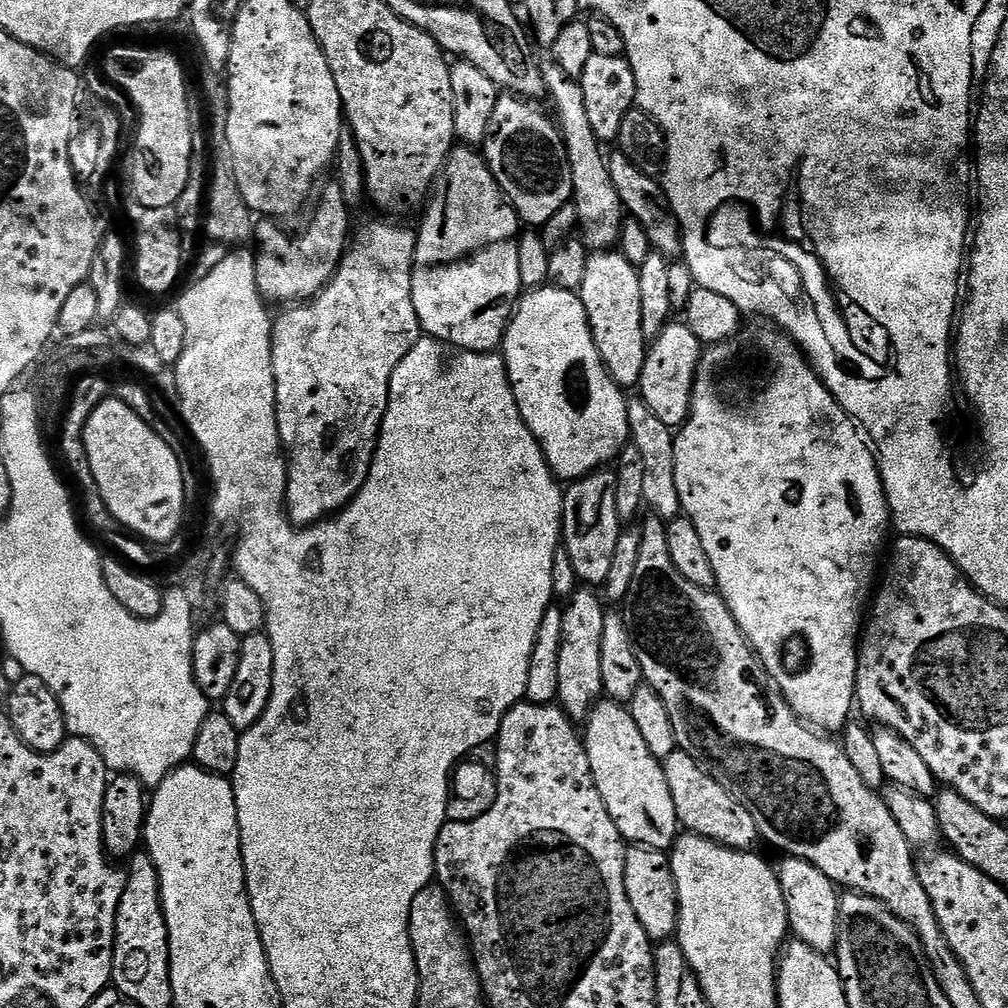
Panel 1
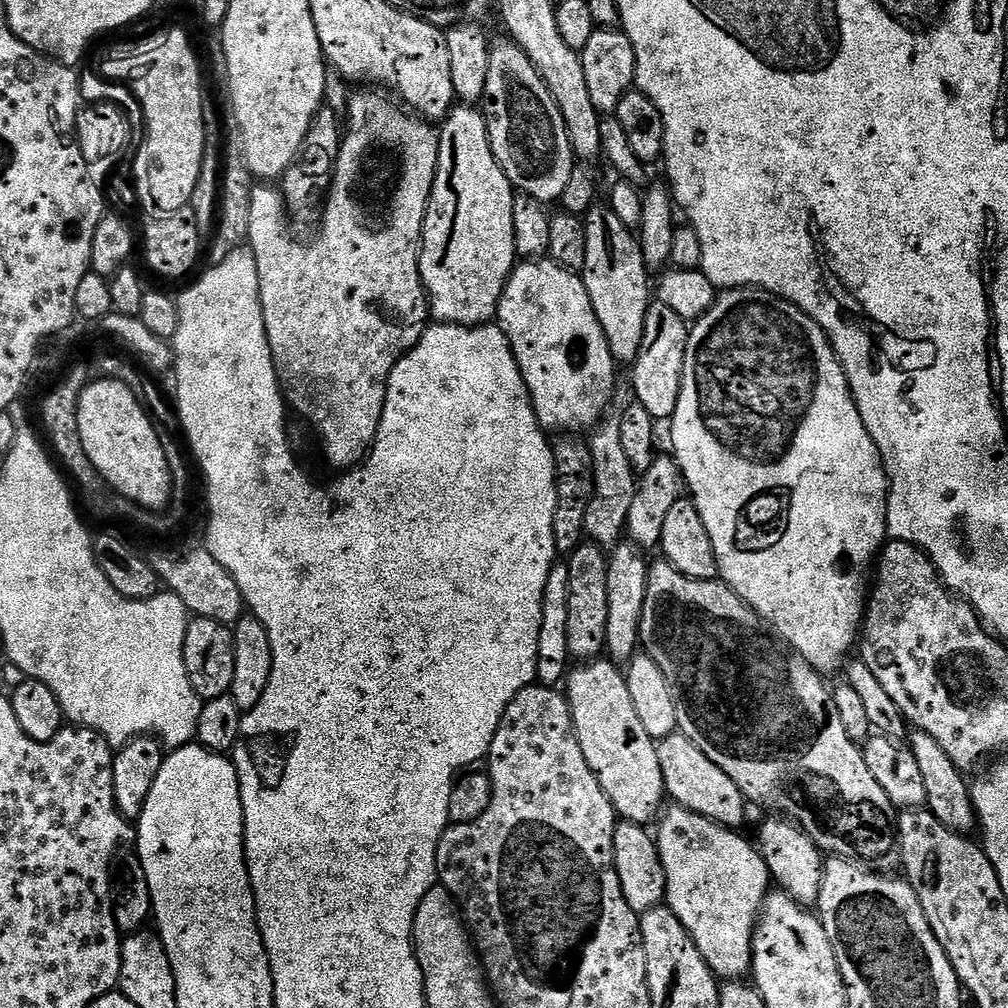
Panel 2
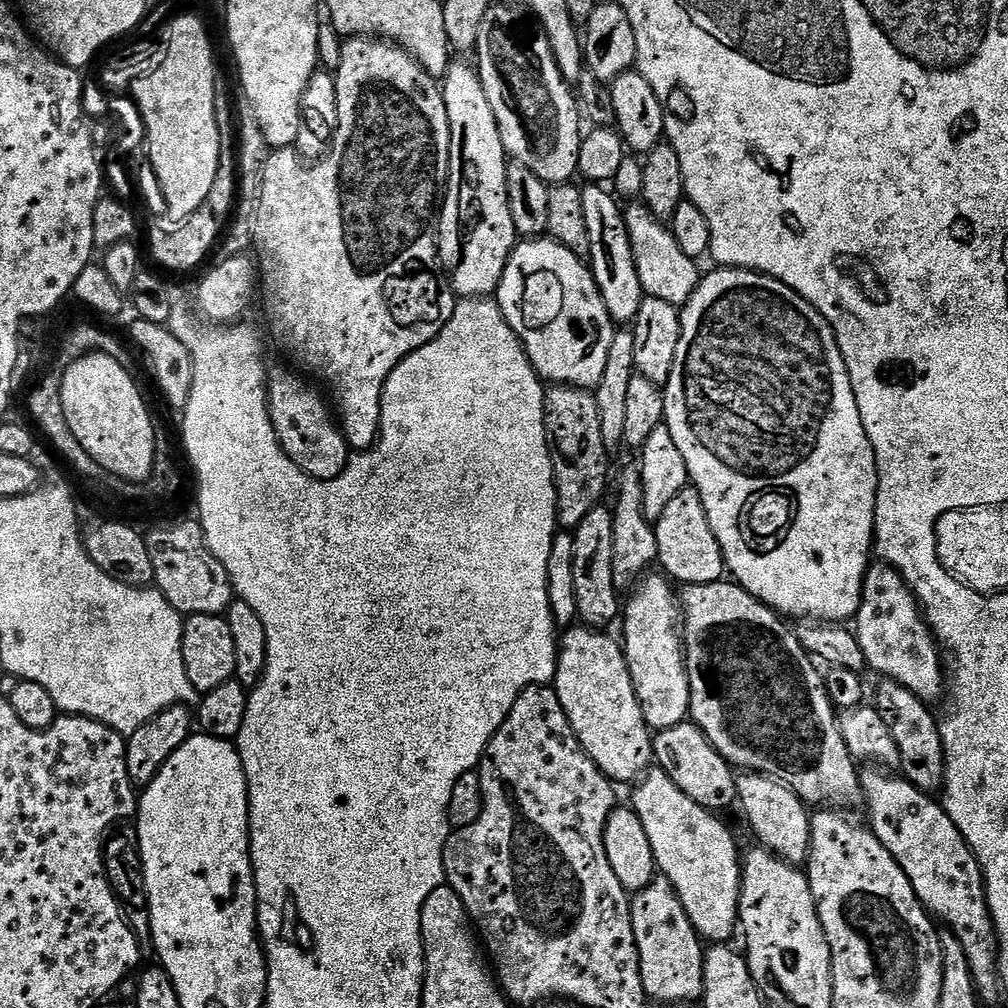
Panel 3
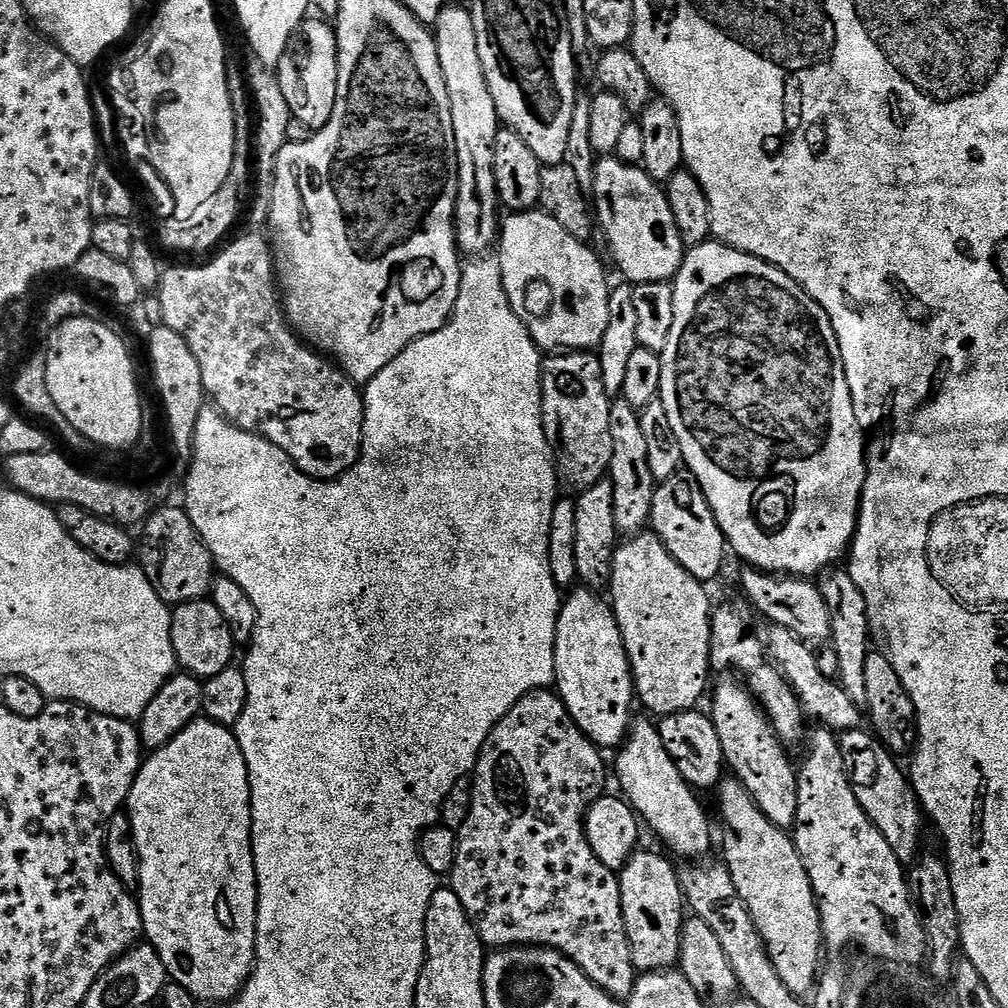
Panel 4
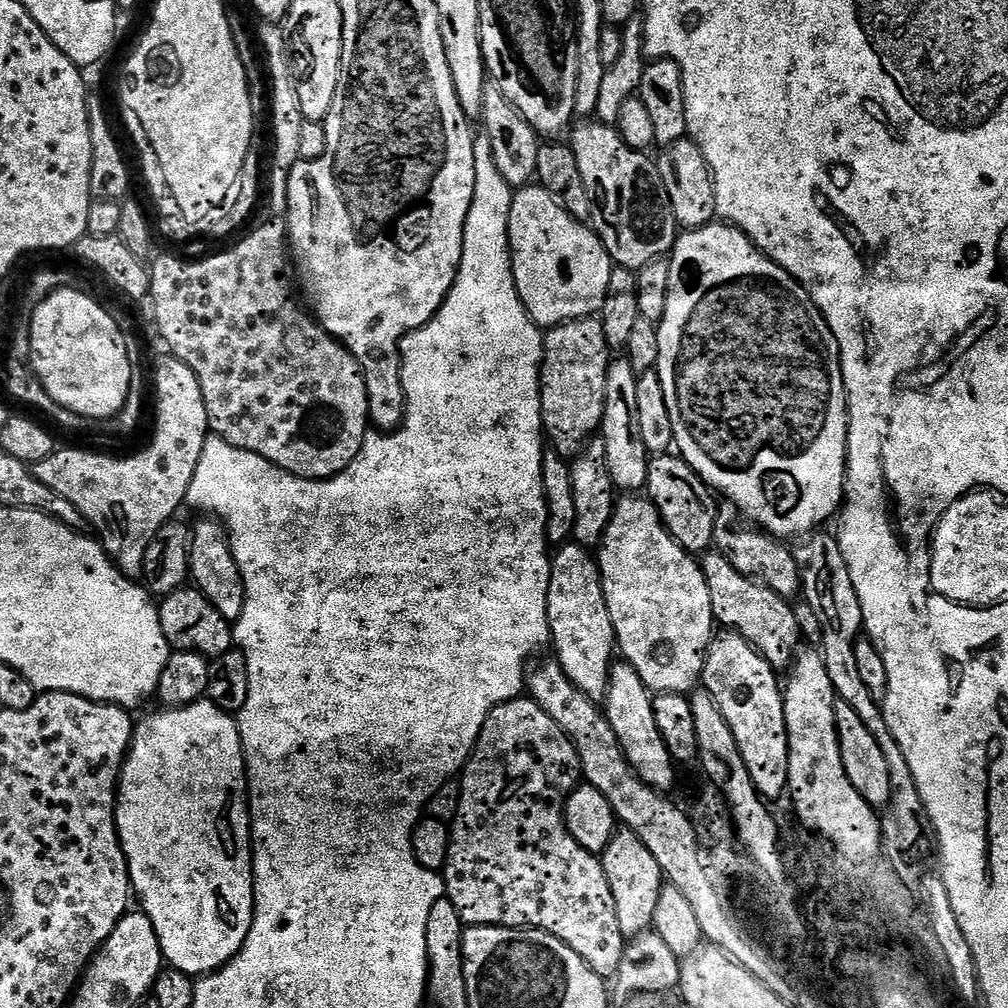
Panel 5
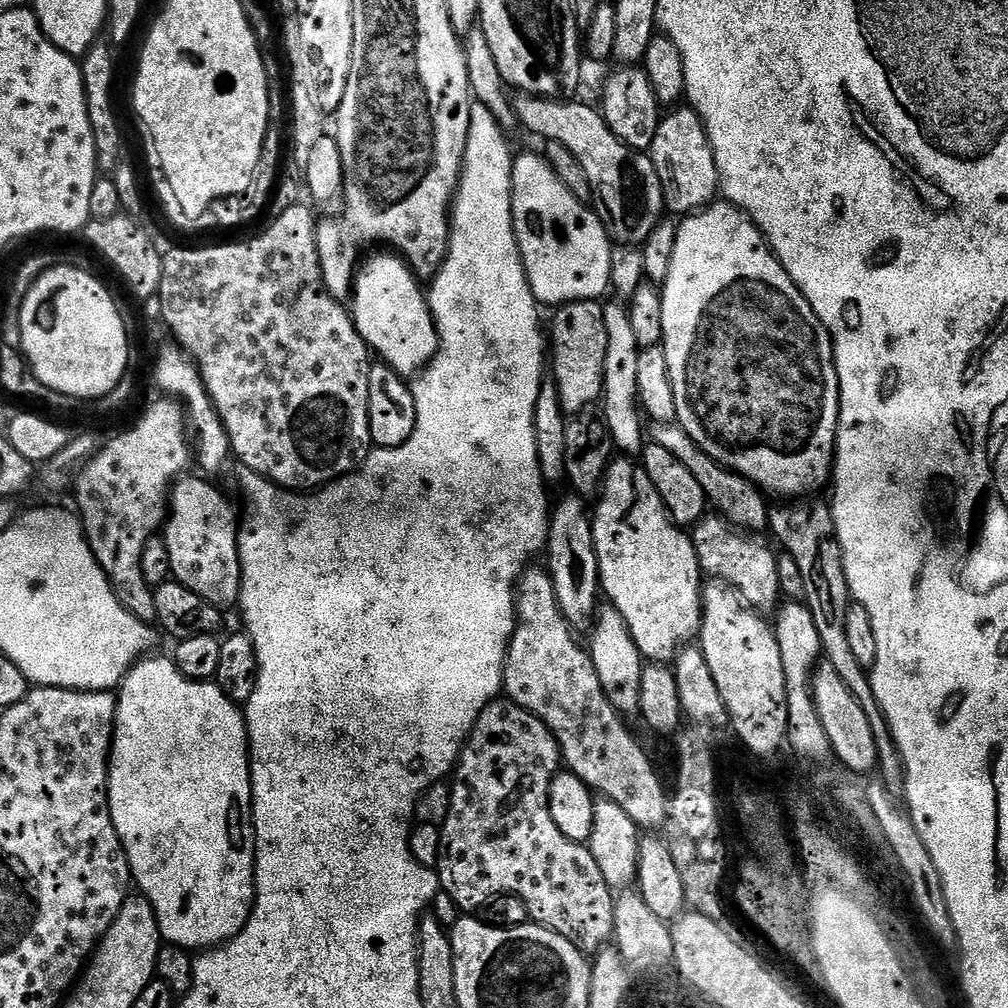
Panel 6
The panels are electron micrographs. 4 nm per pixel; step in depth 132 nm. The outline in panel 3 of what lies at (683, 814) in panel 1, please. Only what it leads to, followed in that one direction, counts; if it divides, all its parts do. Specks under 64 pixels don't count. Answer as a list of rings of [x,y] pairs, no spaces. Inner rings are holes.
[[[685,722],[669,728],[659,729],[652,737],[652,755],[655,763],[667,776],[698,806],[709,810],[720,810],[716,808],[728,808],[737,803],[736,777],[731,764],[702,734],[702,730],[696,724]]]

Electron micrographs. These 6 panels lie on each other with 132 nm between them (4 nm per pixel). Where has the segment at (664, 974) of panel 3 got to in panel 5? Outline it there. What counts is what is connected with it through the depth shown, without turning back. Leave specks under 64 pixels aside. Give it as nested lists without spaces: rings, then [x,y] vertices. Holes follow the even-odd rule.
[[[617,830],[610,846],[602,853],[604,873],[610,882],[610,894],[614,894],[614,906],[618,910],[618,926],[622,926],[625,938],[644,935],[652,928],[654,909],[658,906],[660,892],[666,886],[664,872],[658,861],[638,838],[638,834],[627,830]]]

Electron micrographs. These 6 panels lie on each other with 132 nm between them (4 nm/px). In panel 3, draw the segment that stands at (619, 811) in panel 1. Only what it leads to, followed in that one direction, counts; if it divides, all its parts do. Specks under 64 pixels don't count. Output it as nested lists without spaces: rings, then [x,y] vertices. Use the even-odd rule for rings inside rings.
[[[572,626],[568,632],[559,637],[558,655],[556,657],[556,678],[554,687],[558,694],[558,702],[562,702],[562,710],[566,710],[566,718],[578,738],[578,742],[586,750],[605,776],[613,782],[619,780],[635,781],[653,763],[652,737],[642,714],[642,706],[636,697],[634,682],[630,678],[628,663],[619,639],[611,640],[607,631],[587,626]]]

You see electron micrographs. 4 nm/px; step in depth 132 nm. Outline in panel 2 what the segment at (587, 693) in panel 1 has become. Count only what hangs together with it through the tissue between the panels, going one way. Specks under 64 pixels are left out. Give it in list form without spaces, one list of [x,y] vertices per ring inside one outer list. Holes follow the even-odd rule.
[[[582,542],[566,560],[569,570],[569,618],[566,638],[569,657],[576,662],[591,662],[605,651],[608,556],[598,544]]]

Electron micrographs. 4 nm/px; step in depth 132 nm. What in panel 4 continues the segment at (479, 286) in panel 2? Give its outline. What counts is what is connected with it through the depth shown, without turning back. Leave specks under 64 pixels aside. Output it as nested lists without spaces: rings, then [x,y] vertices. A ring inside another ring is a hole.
[[[445,6],[434,25],[436,49],[450,94],[450,110],[454,118],[456,142],[456,246],[465,257],[476,258],[498,240],[498,197],[494,178],[494,150],[496,136],[502,127],[496,112],[482,62],[478,58],[478,38],[467,7]]]

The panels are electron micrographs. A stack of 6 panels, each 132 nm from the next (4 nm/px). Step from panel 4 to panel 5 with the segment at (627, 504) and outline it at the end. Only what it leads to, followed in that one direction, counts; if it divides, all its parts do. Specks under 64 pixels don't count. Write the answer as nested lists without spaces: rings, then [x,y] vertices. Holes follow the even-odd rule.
[[[627,358],[613,359],[606,374],[606,406],[600,432],[606,442],[606,462],[613,485],[621,493],[636,494],[648,483],[650,454],[646,442],[642,442],[642,430],[638,423],[638,382],[632,361]]]

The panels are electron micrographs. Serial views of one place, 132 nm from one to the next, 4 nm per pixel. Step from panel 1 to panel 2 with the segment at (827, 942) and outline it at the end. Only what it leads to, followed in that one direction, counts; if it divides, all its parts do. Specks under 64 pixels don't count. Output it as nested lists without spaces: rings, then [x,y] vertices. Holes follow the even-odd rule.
[[[768,818],[760,828],[758,851],[760,857],[766,862],[769,877],[774,881],[775,887],[792,898],[794,902],[805,906],[815,905],[824,873],[825,857],[816,843],[806,833],[797,828],[787,818]]]

